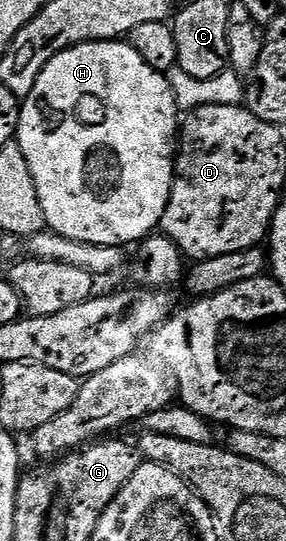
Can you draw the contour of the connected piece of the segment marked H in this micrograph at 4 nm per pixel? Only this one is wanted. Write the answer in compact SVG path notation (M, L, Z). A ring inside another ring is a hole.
M126 41L114 42L83 42L80 46L69 48L49 64L37 76L37 84L33 84L33 92L22 99L19 111L19 129L17 131L17 145L29 164L29 172L35 181L37 196L41 200L41 208L45 212L46 229L54 230L56 234L65 236L69 240L84 242L90 246L105 246L108 248L123 248L126 242L142 243L152 233L151 230L163 221L163 213L169 204L171 185L175 179L175 160L177 157L177 135L181 129L181 111L175 103L173 88L167 82L164 71L149 68L141 56Z

